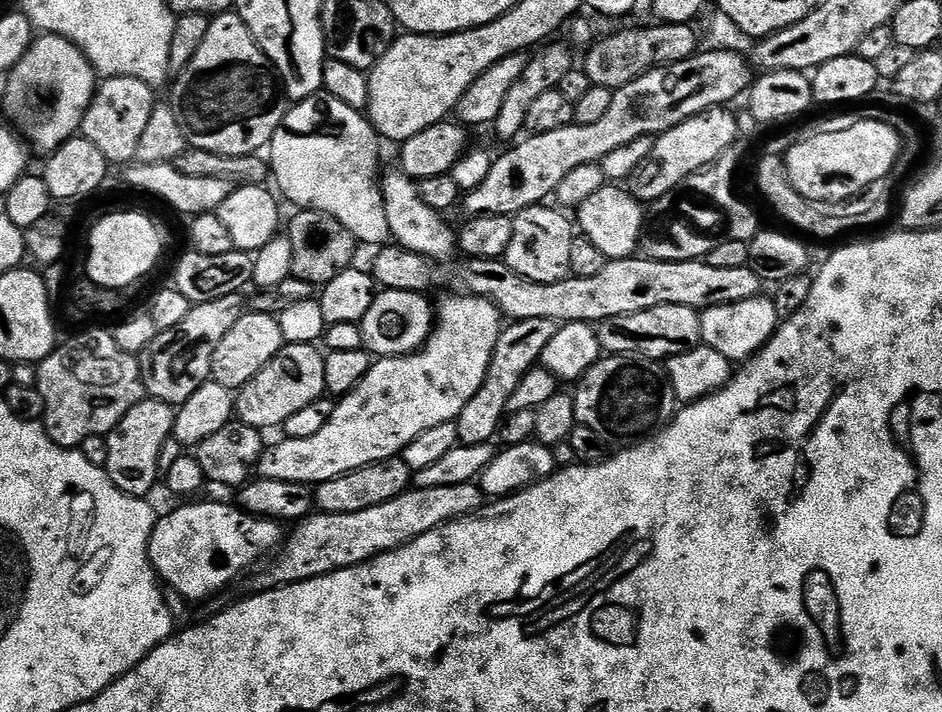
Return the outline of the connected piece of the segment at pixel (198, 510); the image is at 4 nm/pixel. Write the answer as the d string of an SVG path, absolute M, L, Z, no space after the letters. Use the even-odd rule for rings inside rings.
M184 502L181 508L176 508L173 512L168 512L159 517L156 521L156 525L154 526L154 530L152 531L152 537L150 538L150 542L148 543L148 557L150 558L150 562L152 563L152 568L156 571L157 577L165 585L168 584L173 588L174 591L177 592L180 596L185 596L188 600L204 600L207 596L212 596L215 592L220 592L223 590L227 584L232 584L236 579L239 578L240 575L243 574L244 571L247 570L251 564L256 564L260 559L263 558L267 552L275 553L277 549L281 547L282 544L282 532L280 536L280 528L281 525L274 520L266 520L263 516L252 516L250 513L245 512L243 508L237 506L235 503L232 504L192 504L196 502Z

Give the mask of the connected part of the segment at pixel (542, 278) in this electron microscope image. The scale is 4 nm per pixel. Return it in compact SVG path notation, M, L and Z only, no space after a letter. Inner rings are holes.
M536 204L512 217L514 235L502 258L510 266L510 270L530 282L562 282L570 275L570 242L574 235L574 224L564 217L567 215L563 211L548 207Z

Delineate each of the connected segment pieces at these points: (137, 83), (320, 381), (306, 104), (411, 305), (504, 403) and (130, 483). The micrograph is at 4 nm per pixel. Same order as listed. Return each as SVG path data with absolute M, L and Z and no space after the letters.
M109 76L99 81L96 97L84 115L82 134L102 154L106 154L109 165L128 166L138 154L138 142L142 139L150 114L158 103L157 93L142 78L126 78L125 76Z
M285 344L280 352L246 386L242 386L234 396L234 416L239 423L261 430L279 429L291 418L325 395L326 366L325 353L316 344Z
M321 90L310 98L295 101L285 111L270 145L270 172L274 184L276 180L280 187L279 195L297 204L297 209L330 214L338 218L338 222L342 222L342 226L346 226L346 230L350 230L350 234L361 245L384 246L390 240L390 222L386 222L384 199L380 193L381 181L378 179L381 171L380 144L381 137L364 112L354 111L346 106L346 102L338 102L338 98Z
M386 288L377 291L374 302L370 302L370 310L366 310L359 323L364 348L376 358L409 356L411 352L417 352L434 327L434 308L428 305L428 299L427 295L406 290Z
M526 318L513 320L501 331L498 342L494 346L492 361L488 367L488 377L484 385L466 402L462 414L454 423L458 430L458 441L462 444L486 444L497 439L500 421L504 419L508 409L510 394L514 392L518 382L539 361L542 350L546 350L550 338L554 338L558 324L546 318Z
M146 398L130 409L122 422L118 422L116 429L108 433L106 471L116 488L131 496L144 498L149 495L147 492L158 484L158 477L161 475L158 466L159 454L163 443L171 437L175 421L176 408L173 405Z

